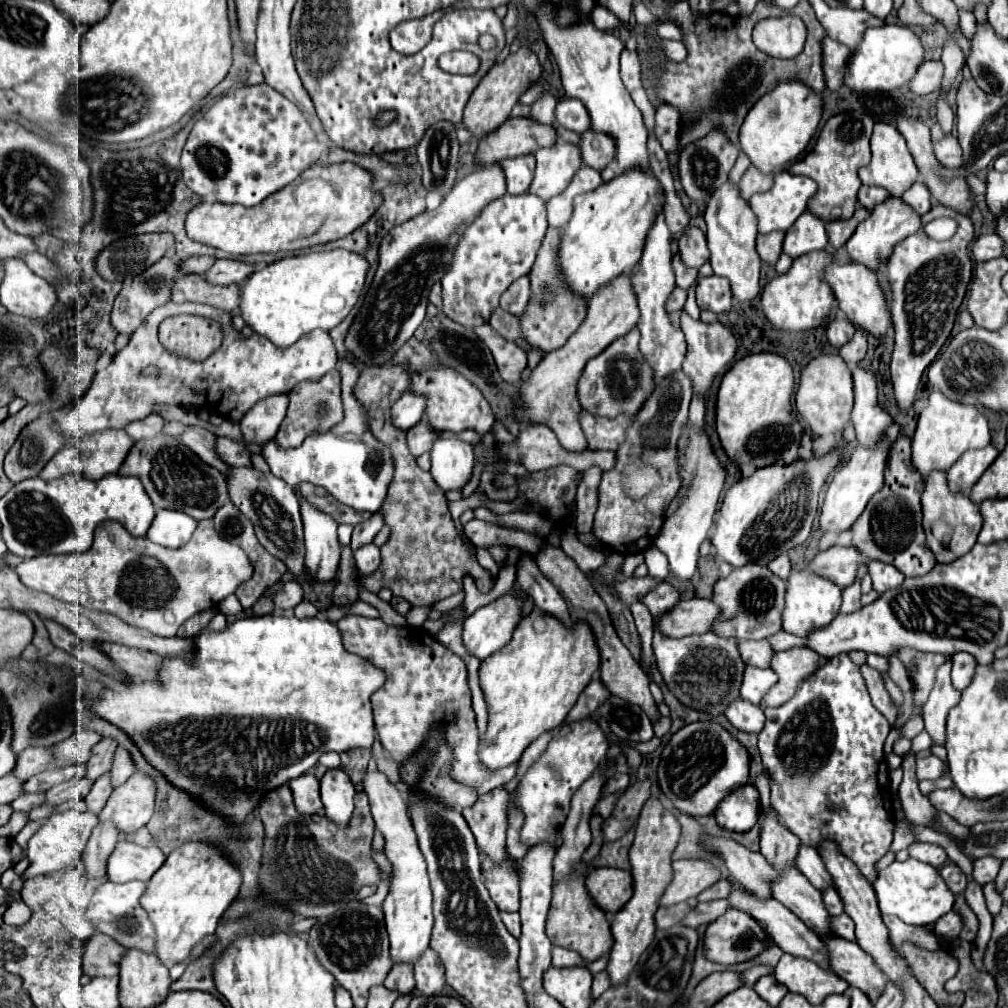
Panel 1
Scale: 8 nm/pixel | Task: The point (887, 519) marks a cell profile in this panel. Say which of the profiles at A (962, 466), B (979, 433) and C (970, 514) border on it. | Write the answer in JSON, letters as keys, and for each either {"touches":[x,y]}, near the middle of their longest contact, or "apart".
{"A":"apart","B":{"touches":[911,460]},"C":{"touches":[921,522]}}

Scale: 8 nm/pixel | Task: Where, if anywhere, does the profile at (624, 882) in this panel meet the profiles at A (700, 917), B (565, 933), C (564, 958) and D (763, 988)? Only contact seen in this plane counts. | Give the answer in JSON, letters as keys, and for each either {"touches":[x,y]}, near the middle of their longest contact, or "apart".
{"A":"apart","B":{"touches":[591,898]},"C":"apart","D":"apart"}

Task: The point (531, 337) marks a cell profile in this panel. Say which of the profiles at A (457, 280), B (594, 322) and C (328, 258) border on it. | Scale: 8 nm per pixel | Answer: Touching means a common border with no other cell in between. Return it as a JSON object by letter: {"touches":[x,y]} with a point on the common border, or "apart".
{"A":{"touches":[537,251]},"B":{"touches":[573,334]},"C":"apart"}

